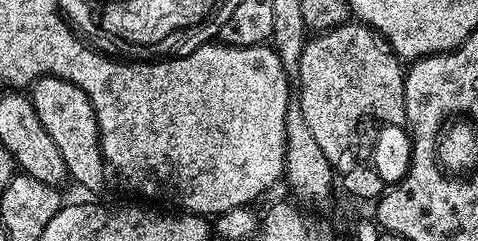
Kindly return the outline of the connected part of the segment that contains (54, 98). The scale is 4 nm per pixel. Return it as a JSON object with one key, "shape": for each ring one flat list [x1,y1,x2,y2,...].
{"shape":[[40,77,30,86,29,96,35,104,41,127,49,131,49,139,57,143,61,159,65,159,68,178,76,181,83,189,95,193,103,185,105,162,99,146,99,127,101,122,95,118,93,103,81,87,69,83,60,77]]}

